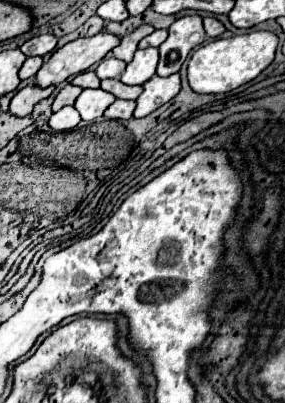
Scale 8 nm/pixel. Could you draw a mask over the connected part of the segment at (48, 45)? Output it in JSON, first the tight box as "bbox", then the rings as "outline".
{"bbox":[22,33,58,55],"outline":[[[44,33],[44,35],[36,35],[32,39],[28,39],[24,45],[22,45],[22,51],[24,55],[48,55],[56,49],[56,43],[58,43],[58,37],[52,35],[52,33]]]}

